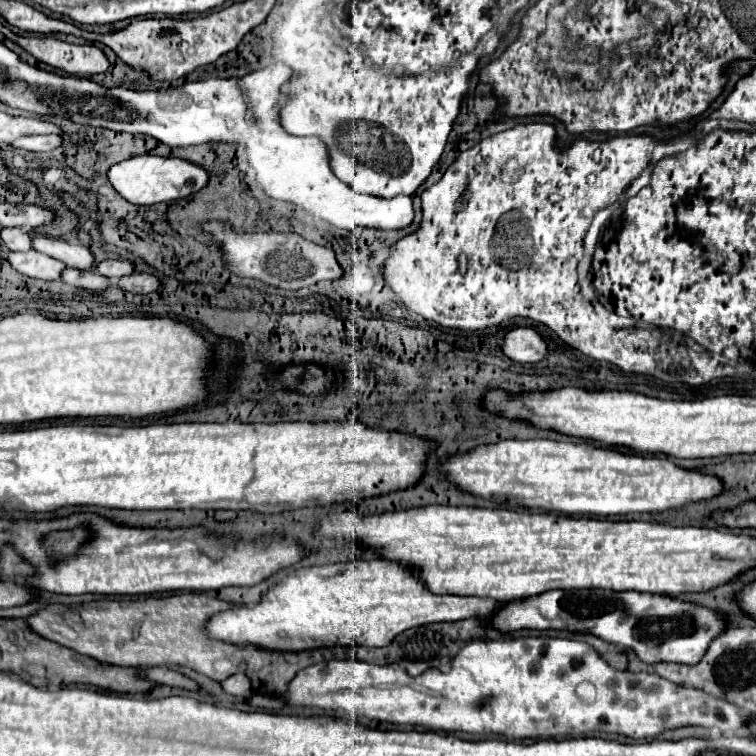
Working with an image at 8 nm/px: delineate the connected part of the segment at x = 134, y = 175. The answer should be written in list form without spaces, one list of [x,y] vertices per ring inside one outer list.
[[[134,156],[124,162],[114,164],[108,170],[108,180],[114,186],[114,190],[128,202],[132,204],[156,204],[156,202],[166,202],[166,200],[176,200],[184,198],[200,188],[206,186],[208,174],[204,168],[180,160],[180,158],[160,158],[160,156]]]

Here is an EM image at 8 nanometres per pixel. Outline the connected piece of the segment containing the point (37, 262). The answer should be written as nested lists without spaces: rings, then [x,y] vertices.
[[[36,250],[10,252],[8,262],[20,274],[30,276],[30,278],[38,278],[38,280],[58,280],[60,272],[66,268],[64,262],[60,262],[56,258],[50,258],[46,254],[40,254]]]

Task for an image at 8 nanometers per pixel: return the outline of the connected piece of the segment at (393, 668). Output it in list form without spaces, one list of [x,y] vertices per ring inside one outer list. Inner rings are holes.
[[[512,638],[512,640],[476,640],[472,644],[468,644],[466,648],[462,648],[454,660],[452,660],[452,670],[448,674],[442,674],[440,670],[426,670],[424,674],[420,674],[418,678],[412,678],[400,664],[386,664],[386,666],[378,666],[378,664],[368,664],[362,660],[330,660],[330,662],[320,662],[314,666],[308,666],[304,670],[300,670],[294,680],[288,686],[288,692],[282,696],[284,702],[294,704],[294,706],[310,706],[310,708],[322,708],[322,710],[334,710],[334,712],[344,712],[344,716],[354,716],[354,718],[370,718],[370,720],[380,720],[380,722],[392,722],[392,724],[414,724],[414,726],[424,726],[430,730],[450,730],[450,732],[468,732],[468,734],[482,734],[482,736],[490,736],[490,734],[500,734],[500,736],[508,736],[508,738],[544,738],[544,740],[560,740],[560,738],[578,738],[578,736],[586,736],[586,734],[594,734],[594,732],[606,732],[606,734],[624,734],[630,736],[634,740],[646,740],[646,738],[654,738],[664,730],[670,728],[680,728],[680,726],[706,726],[706,728],[718,728],[722,734],[724,732],[742,732],[744,724],[748,722],[748,718],[740,716],[736,712],[736,708],[720,698],[708,696],[700,690],[690,690],[690,688],[682,688],[676,686],[656,674],[650,672],[620,672],[610,668],[600,656],[598,652],[584,644],[584,642],[576,642],[576,640],[568,640],[568,638]],[[590,682],[590,700],[584,700],[578,696],[578,686]]]

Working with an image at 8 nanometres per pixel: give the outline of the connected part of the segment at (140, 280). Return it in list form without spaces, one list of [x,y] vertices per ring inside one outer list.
[[[130,274],[118,280],[118,286],[132,294],[148,294],[158,288],[158,278],[152,274]]]

